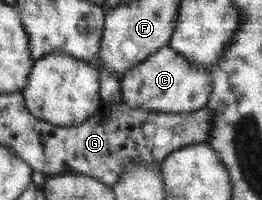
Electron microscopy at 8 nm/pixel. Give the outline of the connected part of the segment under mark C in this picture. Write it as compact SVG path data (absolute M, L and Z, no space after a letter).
M168 45L150 54L136 66L131 66L121 78L122 102L130 108L140 108L152 112L189 113L207 105L212 94L210 71L188 62L179 52Z

